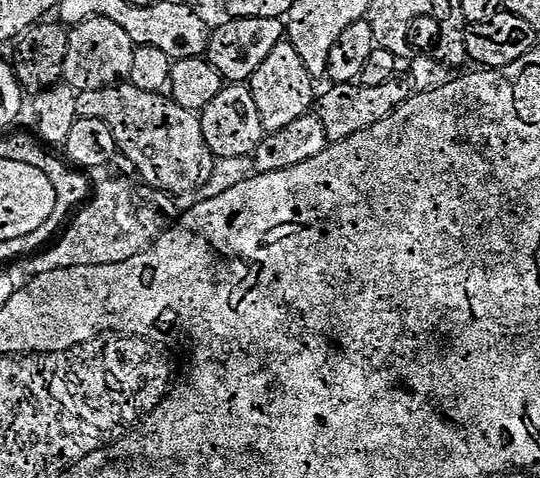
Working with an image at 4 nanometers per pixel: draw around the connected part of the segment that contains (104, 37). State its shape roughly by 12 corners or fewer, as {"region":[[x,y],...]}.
{"region":[[115,20],[69,30],[64,81],[98,90],[128,79],[135,43]]}

